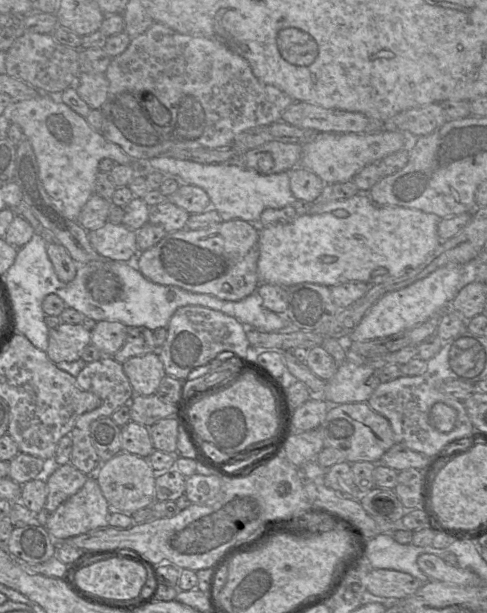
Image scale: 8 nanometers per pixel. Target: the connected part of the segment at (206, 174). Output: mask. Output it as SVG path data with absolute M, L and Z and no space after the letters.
M153 157L147 163L166 175L178 178L183 184L204 189L211 201L210 208L218 212L221 221L240 219L257 225L265 209L280 209L293 205L296 200L290 189L290 171L265 175L237 165L202 164L171 157Z

